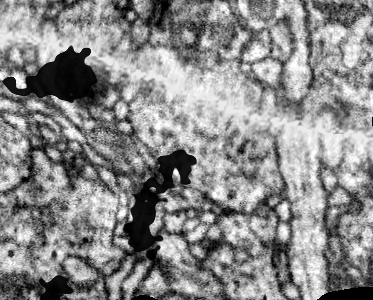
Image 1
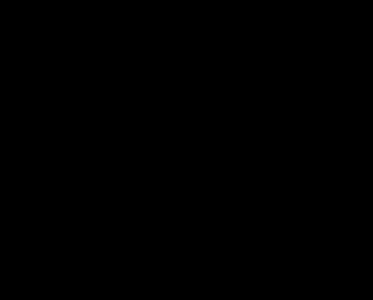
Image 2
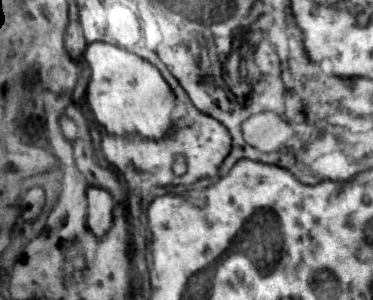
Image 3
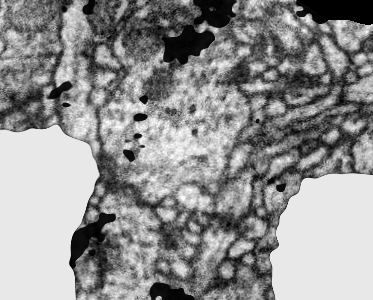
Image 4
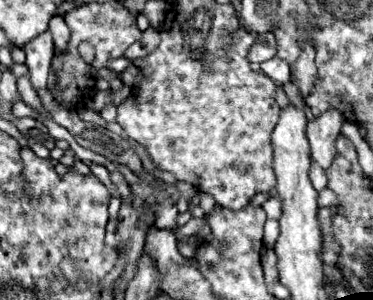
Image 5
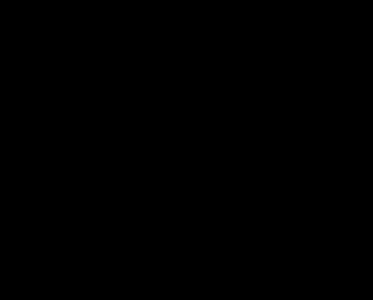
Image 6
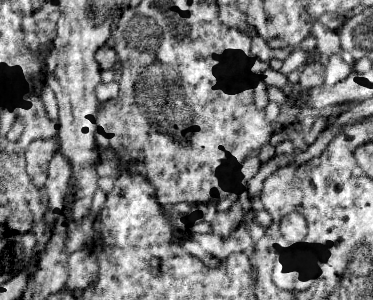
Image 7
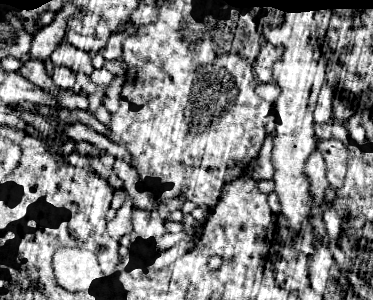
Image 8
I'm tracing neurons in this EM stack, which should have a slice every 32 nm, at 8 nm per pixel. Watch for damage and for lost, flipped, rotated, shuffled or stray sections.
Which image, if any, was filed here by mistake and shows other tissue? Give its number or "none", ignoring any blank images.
3

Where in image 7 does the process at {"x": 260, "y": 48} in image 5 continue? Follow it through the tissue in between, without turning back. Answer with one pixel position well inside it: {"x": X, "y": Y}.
{"x": 105, "y": 57}

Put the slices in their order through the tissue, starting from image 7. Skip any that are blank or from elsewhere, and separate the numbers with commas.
7, 8, 4, 1, 5

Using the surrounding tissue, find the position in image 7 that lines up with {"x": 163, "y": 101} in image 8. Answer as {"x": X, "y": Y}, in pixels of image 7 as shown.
{"x": 209, "y": 101}

